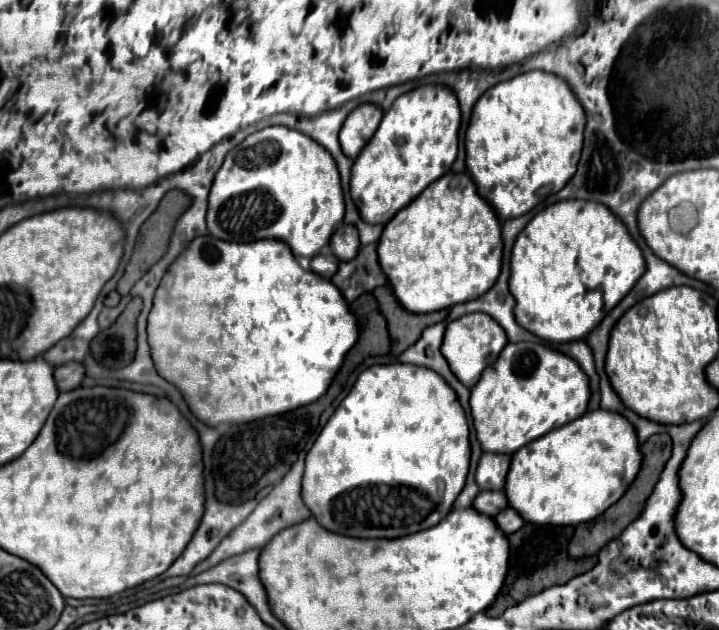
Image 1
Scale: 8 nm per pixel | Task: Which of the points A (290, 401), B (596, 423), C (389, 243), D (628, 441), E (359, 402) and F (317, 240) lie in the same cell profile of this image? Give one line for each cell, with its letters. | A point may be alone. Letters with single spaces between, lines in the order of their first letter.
A
B D
C
E
F

